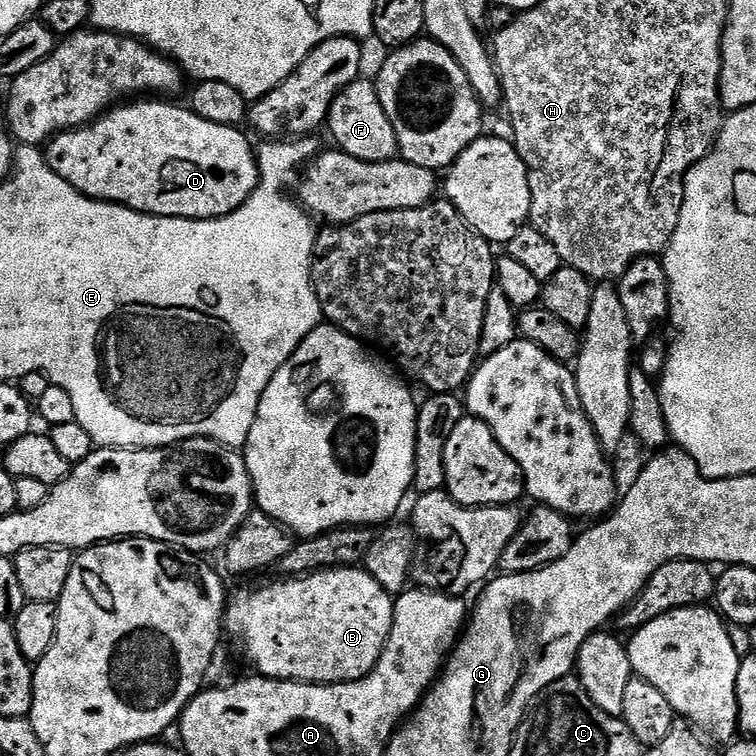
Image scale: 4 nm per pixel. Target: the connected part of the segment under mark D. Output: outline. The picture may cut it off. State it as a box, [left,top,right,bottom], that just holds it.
[46,98,260,220]

